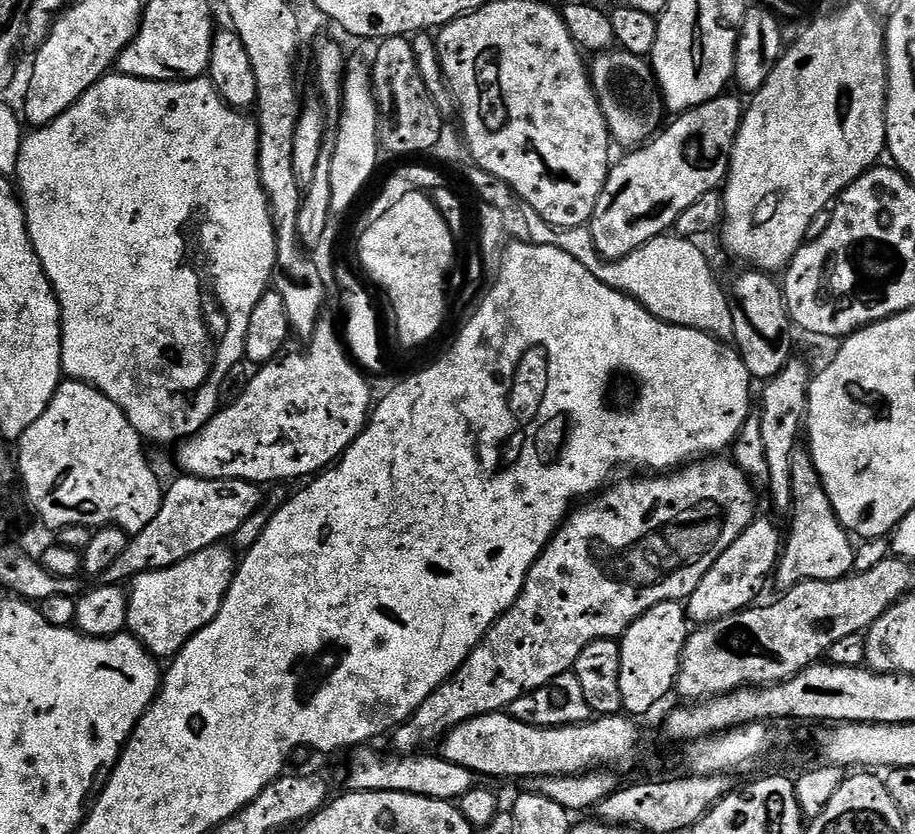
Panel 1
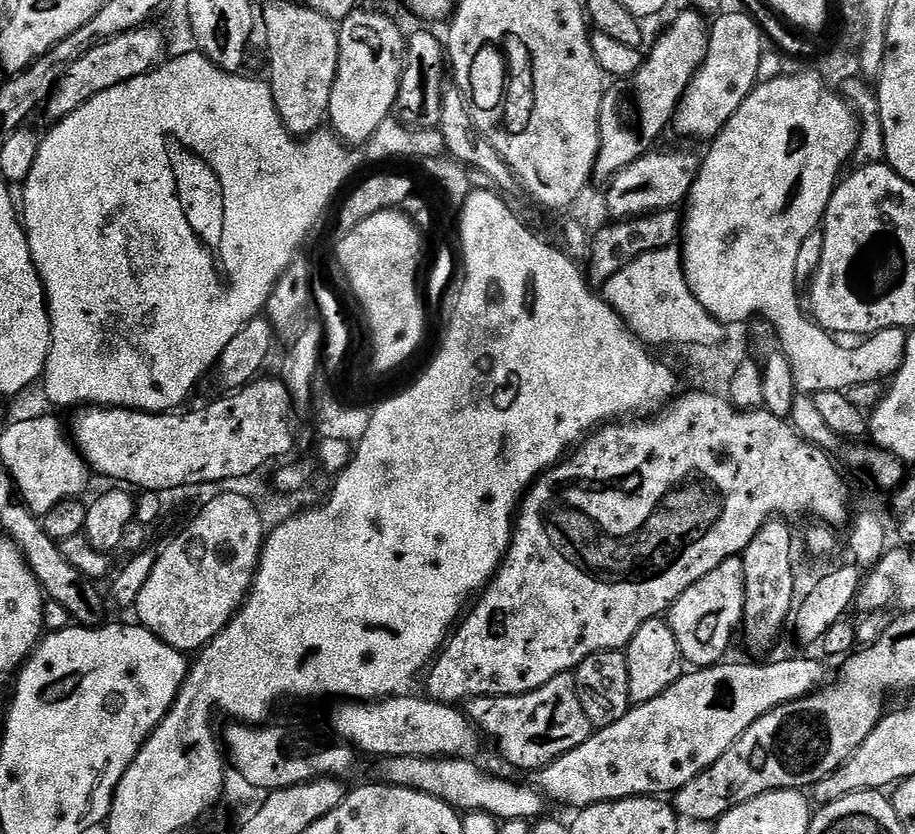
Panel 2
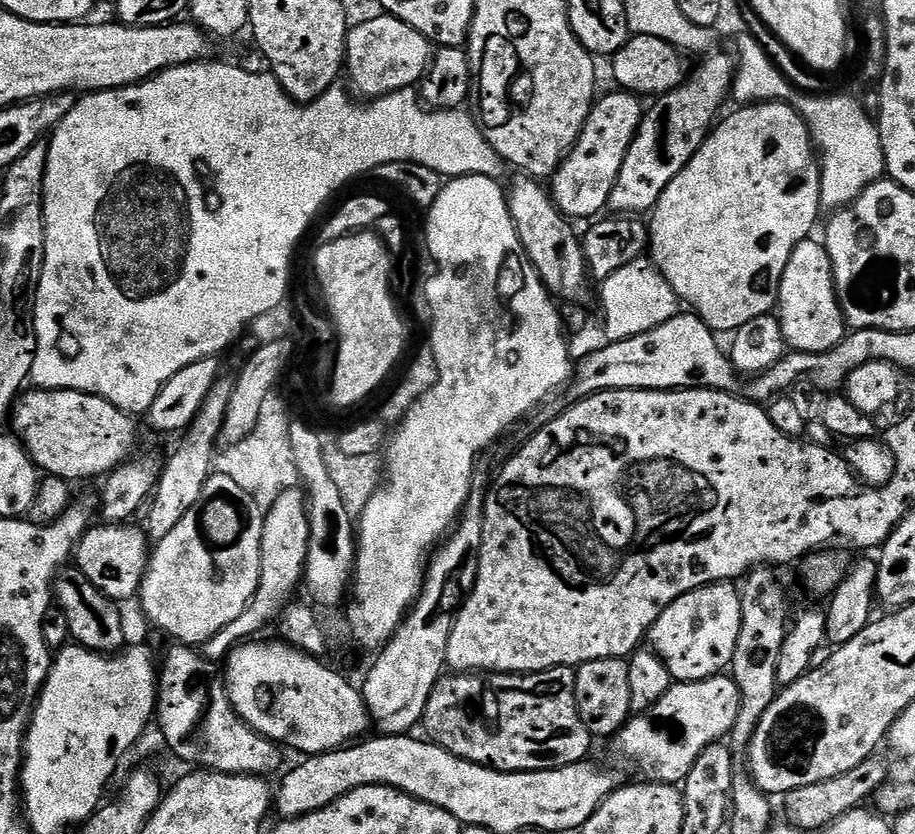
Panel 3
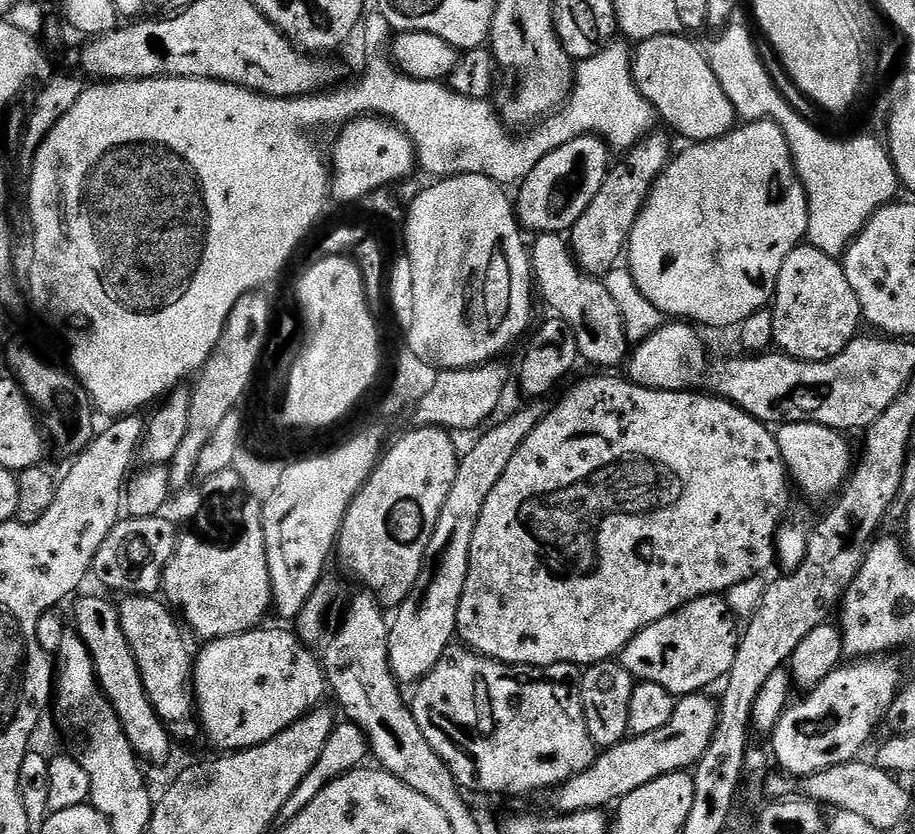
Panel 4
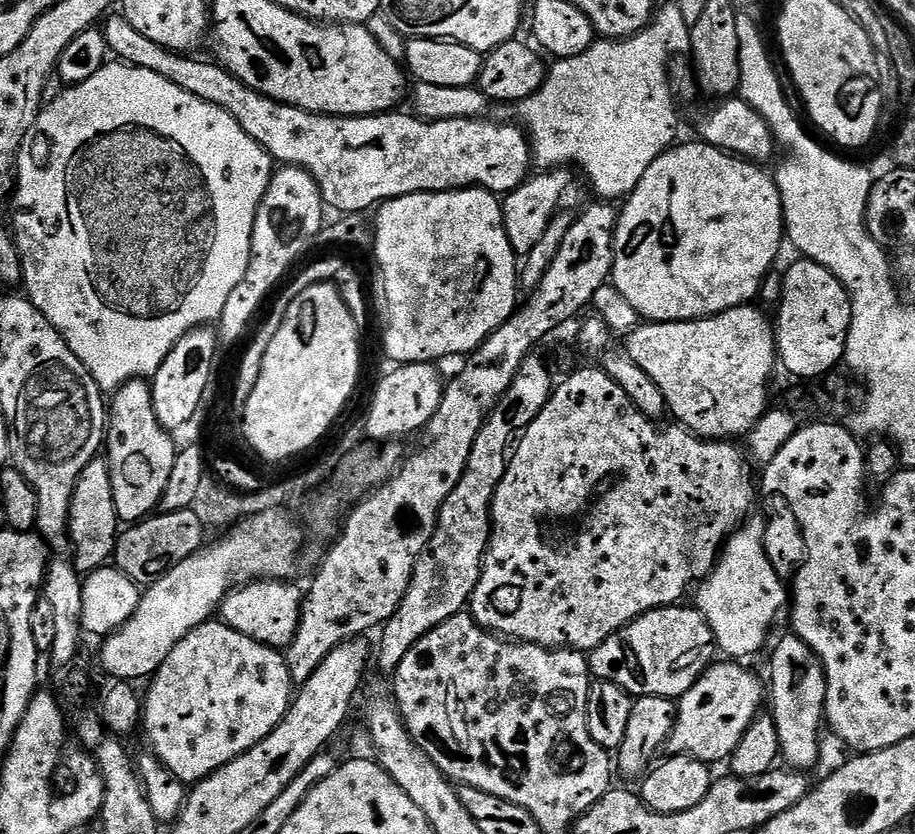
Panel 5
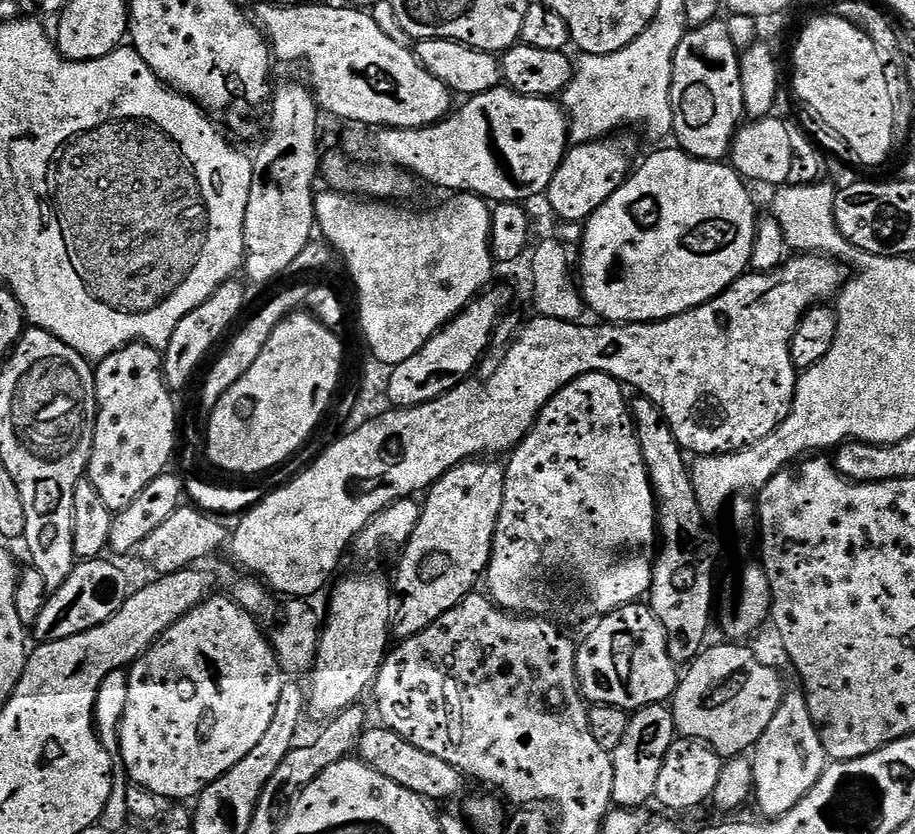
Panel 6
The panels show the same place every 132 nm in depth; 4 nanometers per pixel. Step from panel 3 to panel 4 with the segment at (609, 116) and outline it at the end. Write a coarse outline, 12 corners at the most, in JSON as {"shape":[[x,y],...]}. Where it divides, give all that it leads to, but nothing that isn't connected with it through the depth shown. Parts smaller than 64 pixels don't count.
{"shape":[[599,136],[558,146],[518,185],[532,234],[568,234],[608,176]]}

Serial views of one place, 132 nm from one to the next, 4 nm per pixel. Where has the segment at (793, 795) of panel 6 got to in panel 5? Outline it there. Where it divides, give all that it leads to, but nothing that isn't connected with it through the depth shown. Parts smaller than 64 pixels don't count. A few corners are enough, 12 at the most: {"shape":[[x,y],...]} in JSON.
{"shape":[[795,634],[772,652],[770,715],[792,770],[820,756],[826,674]]}

